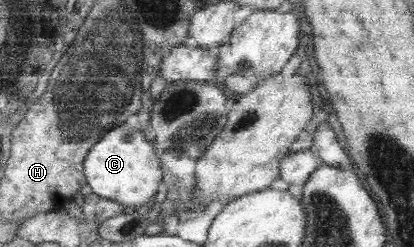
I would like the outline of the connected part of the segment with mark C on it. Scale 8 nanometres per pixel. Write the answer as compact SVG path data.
M122 124L106 133L86 155L83 173L88 186L94 194L113 200L123 208L140 208L154 199L159 183L164 180L164 168L156 152L149 134Z

